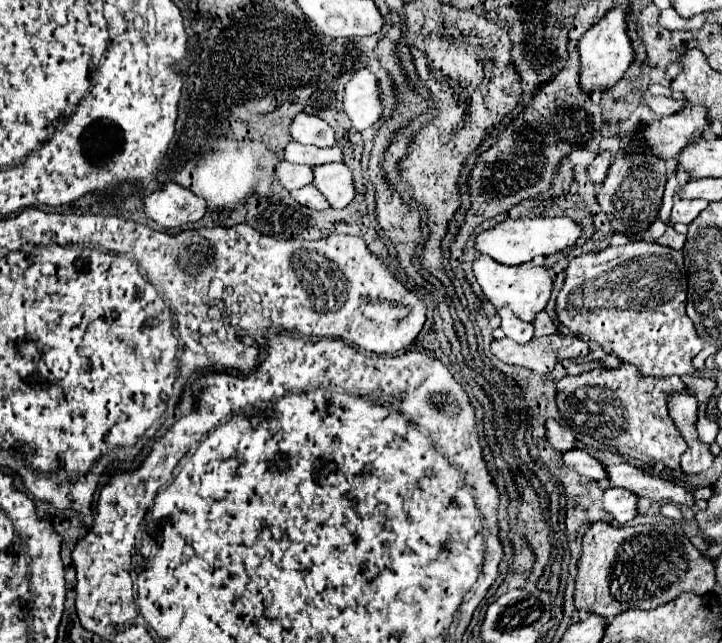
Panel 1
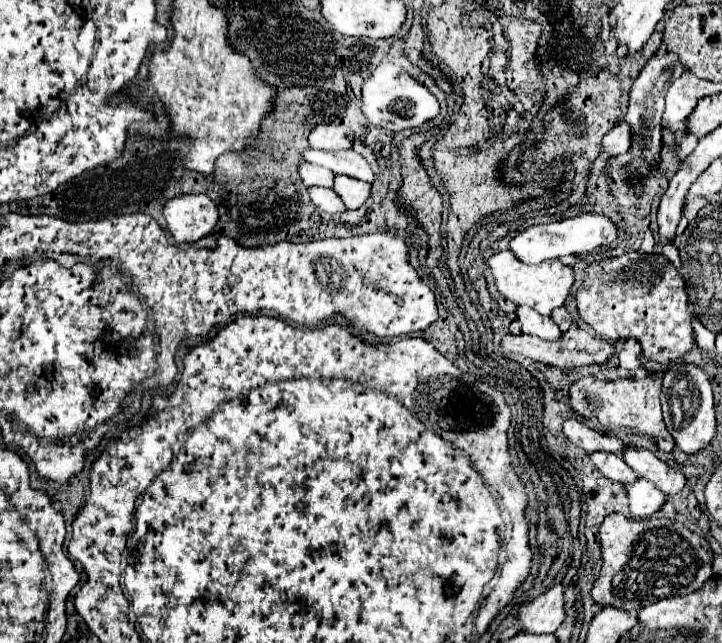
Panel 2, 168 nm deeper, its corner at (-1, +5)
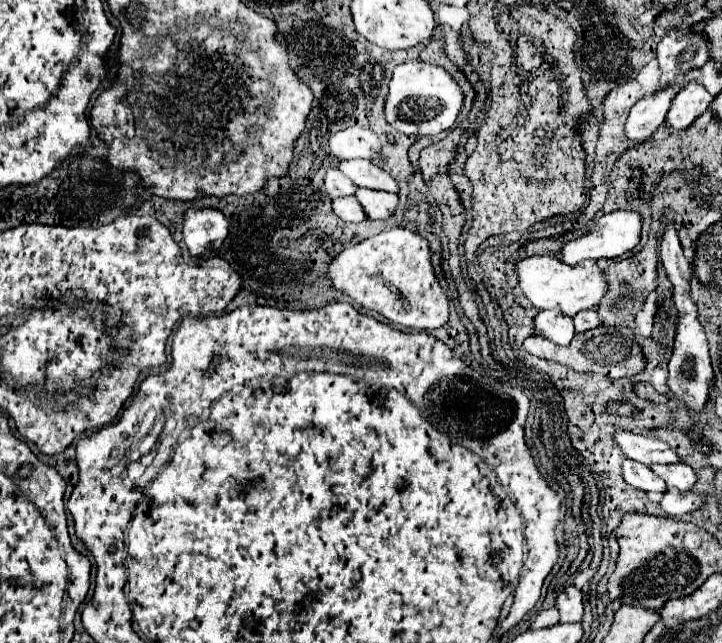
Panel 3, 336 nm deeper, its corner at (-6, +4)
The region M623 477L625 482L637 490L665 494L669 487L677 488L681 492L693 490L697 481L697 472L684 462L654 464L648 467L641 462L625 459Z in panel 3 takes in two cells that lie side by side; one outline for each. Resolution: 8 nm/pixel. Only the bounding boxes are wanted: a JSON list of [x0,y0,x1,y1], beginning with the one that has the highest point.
[[623,459,669,494],[649,462,697,492]]

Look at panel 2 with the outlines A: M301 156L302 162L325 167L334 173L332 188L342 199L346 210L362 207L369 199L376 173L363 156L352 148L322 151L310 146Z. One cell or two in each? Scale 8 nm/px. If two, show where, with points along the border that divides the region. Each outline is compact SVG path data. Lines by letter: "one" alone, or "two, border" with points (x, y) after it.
A: two, border (334, 174), (349, 174), (370, 184)

